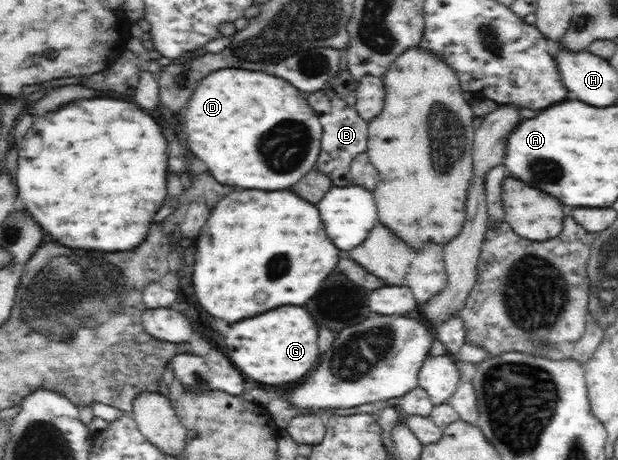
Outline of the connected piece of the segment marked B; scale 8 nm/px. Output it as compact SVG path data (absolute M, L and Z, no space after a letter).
M349 68L341 70L340 74L327 84L327 87L305 95L323 127L321 152L314 168L323 175L327 175L333 185L346 187L352 184L350 168L355 156L367 151L369 125L368 121L363 120L357 112L356 88L358 85L355 85Z

